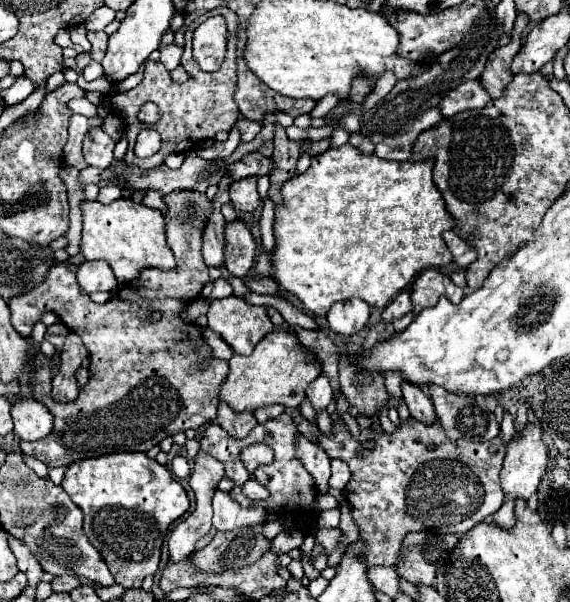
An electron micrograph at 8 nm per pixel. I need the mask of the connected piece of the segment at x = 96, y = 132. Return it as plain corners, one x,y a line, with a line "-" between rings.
91,127
87,131
83,141
83,157
89,165
107,169
113,161
113,149
115,149
115,141
101,127

